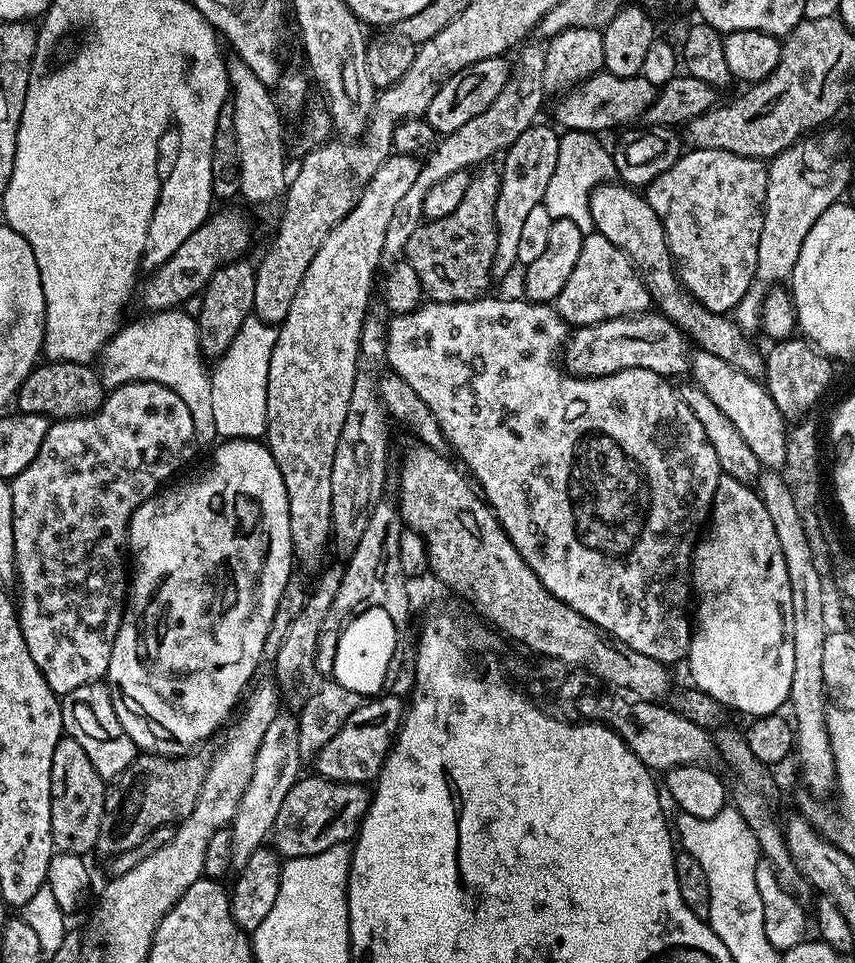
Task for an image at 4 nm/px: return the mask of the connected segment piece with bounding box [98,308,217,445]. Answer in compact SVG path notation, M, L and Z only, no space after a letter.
M167 308L165 312L154 312L145 317L145 320L136 320L133 324L125 323L120 331L105 344L98 357L100 380L108 390L130 382L158 382L162 386L174 390L174 394L178 394L178 398L182 398L182 402L186 402L186 410L190 410L190 414L194 418L197 441L201 445L208 443L211 445L217 439L214 426L212 378L209 369L207 367L204 369L206 360L200 351L196 317L186 314L180 308Z

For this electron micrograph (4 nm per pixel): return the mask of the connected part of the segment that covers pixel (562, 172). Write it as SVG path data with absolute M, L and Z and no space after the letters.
M565 131L559 142L559 162L554 177L546 188L544 208L553 220L569 218L584 233L594 230L593 215L590 214L589 198L597 185L615 177L611 151L604 148L593 133L584 131Z

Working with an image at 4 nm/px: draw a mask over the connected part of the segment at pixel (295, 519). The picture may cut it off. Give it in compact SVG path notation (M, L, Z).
M399 154L388 156L386 162L378 166L374 178L366 182L366 190L362 190L362 196L358 198L354 210L350 210L350 214L346 214L346 218L342 218L342 222L338 222L338 226L334 226L334 230L326 234L322 246L318 246L318 254L314 254L314 262L306 266L302 286L298 286L298 294L294 294L294 302L290 302L290 314L286 314L284 321L276 328L274 350L270 354L270 374L266 382L266 443L286 486L292 555L299 571L304 574L319 573L326 564L324 555L330 552L330 476L339 434L354 391L357 361L360 358L360 331L363 329L364 318L370 311L368 299L372 296L376 267L380 268L382 264L386 226L389 225L397 203L418 177L420 168L421 161L416 156Z

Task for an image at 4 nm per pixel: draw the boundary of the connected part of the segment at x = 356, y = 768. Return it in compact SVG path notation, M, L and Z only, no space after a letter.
M381 694L364 702L347 718L338 734L322 747L314 761L315 771L328 780L337 780L343 784L363 784L375 781L379 777L384 759L392 748L392 741L400 731L400 721L406 711L405 701L396 696Z

